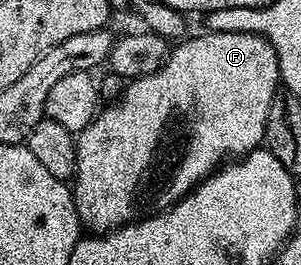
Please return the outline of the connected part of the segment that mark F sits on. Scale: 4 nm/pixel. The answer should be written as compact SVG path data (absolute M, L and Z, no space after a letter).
M203 32L203 37L190 37L187 41L175 44L170 50L170 56L166 58L160 68L152 71L152 75L133 78L130 85L122 93L122 98L115 105L110 105L101 110L90 126L82 133L77 134L78 169L72 178L72 192L74 206L78 212L79 222L86 225L90 231L109 231L119 229L122 225L128 225L139 215L153 215L175 205L179 199L185 197L196 188L200 182L211 173L215 172L223 163L231 159L241 159L253 149L259 148L266 140L266 122L270 120L270 108L274 98L280 89L278 75L278 60L272 43L261 37L258 33L211 33Z

